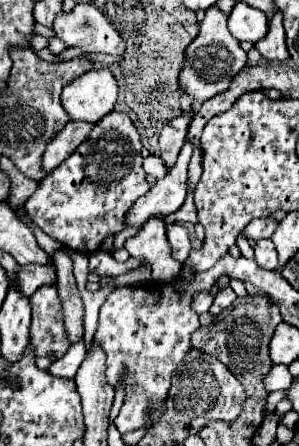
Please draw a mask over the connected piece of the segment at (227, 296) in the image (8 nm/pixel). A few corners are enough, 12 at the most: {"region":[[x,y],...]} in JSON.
{"region":[[232,287],[220,289],[210,307],[212,315],[222,313],[236,301]]}

